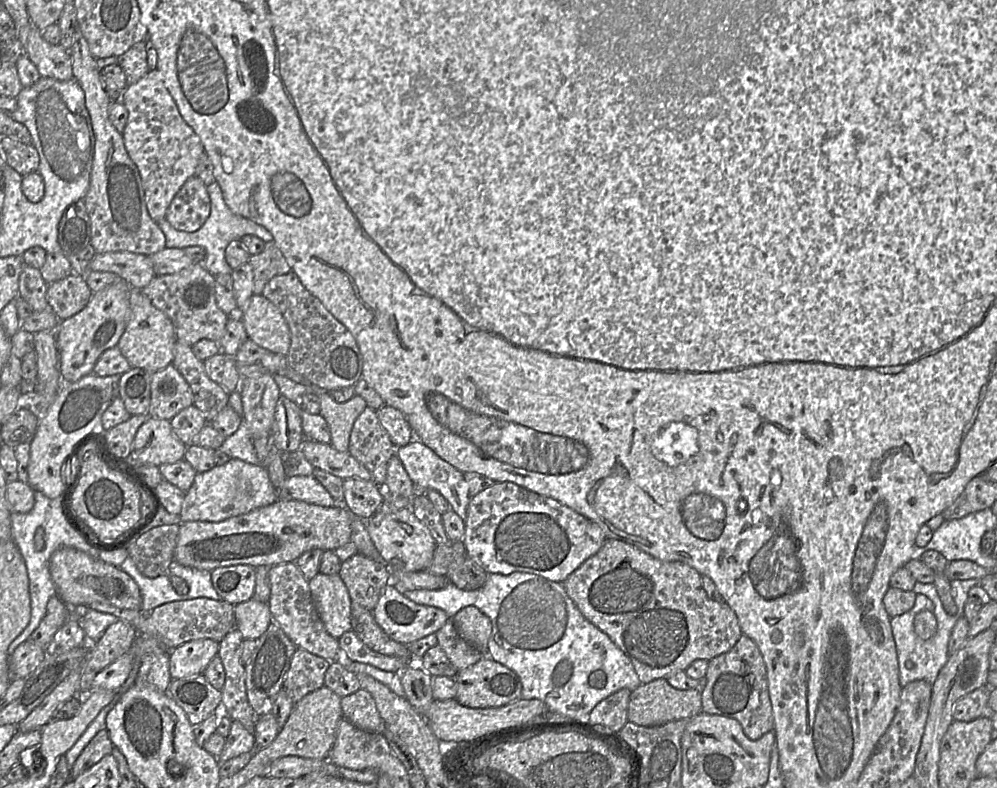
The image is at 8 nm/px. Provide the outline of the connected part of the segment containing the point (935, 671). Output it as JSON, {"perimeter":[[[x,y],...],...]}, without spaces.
{"perimeter":[[[967,579],[967,580],[953,580],[950,582],[950,593],[957,607],[955,615],[947,613],[943,607],[941,599],[938,595],[936,586],[934,583],[922,583],[916,581],[912,591],[916,593],[916,599],[914,606],[918,600],[919,594],[927,596],[934,604],[933,613],[937,619],[937,630],[933,637],[928,640],[920,639],[914,630],[914,618],[917,614],[912,612],[912,609],[899,615],[892,617],[890,620],[893,638],[895,641],[897,659],[898,659],[898,670],[899,670],[899,683],[901,688],[906,686],[908,683],[916,680],[924,680],[929,683],[933,683],[938,676],[940,670],[945,665],[949,658],[948,653],[948,642],[957,620],[963,616],[964,607],[968,601],[968,591],[976,585],[980,585],[981,579]]]}

